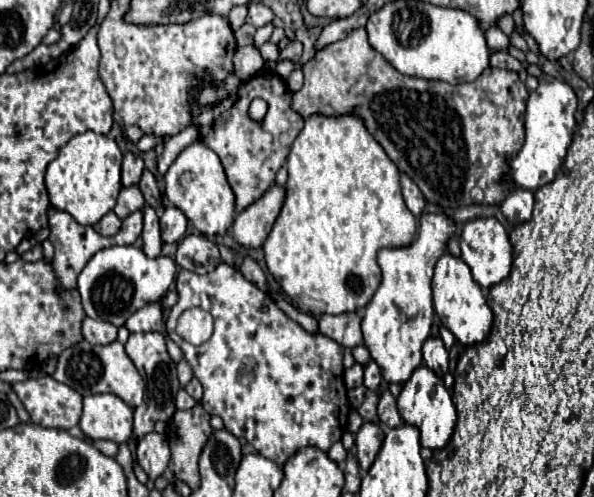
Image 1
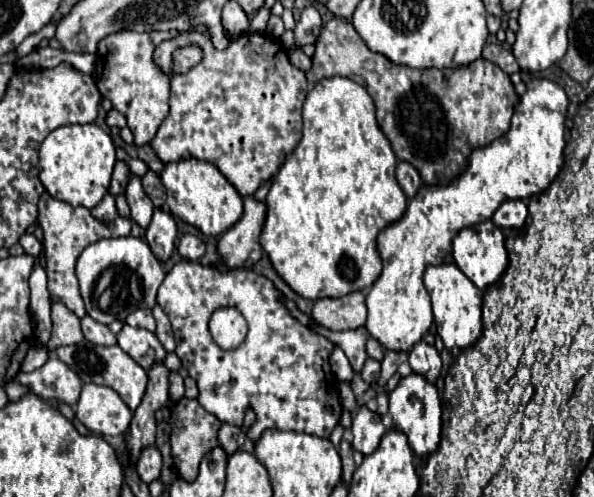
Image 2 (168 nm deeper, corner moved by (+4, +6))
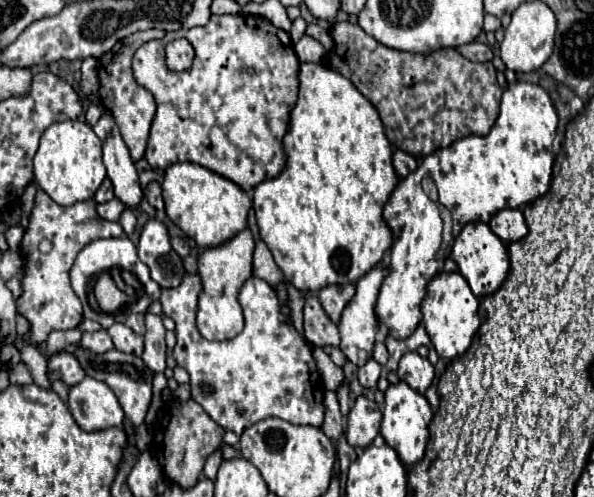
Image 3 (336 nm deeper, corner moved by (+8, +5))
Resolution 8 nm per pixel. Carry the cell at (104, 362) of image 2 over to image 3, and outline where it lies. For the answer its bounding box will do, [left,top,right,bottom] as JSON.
[72,346,152,426]

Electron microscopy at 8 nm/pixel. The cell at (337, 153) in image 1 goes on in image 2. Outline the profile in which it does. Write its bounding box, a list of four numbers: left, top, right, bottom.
[260,77,408,301]

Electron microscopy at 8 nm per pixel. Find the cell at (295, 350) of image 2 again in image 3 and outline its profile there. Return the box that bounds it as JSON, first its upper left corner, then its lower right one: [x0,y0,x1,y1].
[162,274,324,436]

